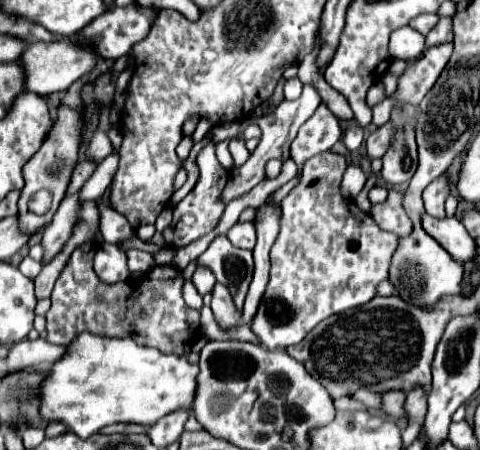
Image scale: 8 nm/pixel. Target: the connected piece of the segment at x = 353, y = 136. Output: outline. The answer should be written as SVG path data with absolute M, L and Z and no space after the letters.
M350 125L346 131L344 131L344 145L350 149L350 151L356 151L364 141L364 133L358 125Z

